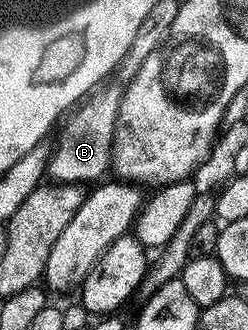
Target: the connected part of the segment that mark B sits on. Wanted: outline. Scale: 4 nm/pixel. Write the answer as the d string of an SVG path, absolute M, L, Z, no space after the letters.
M94 99L87 103L69 121L62 137L53 148L48 170L51 180L87 185L86 183L93 184L101 180L101 175L111 170L110 149L114 144L114 125L118 120L118 99Z

